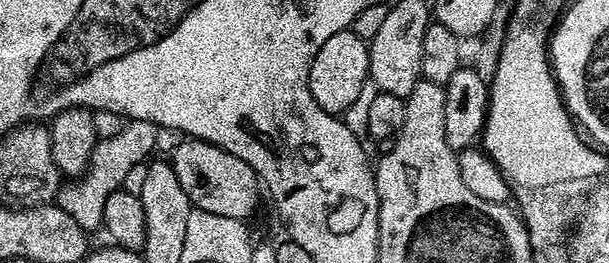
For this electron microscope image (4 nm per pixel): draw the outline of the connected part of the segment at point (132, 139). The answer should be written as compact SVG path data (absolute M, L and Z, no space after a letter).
M127 120L116 135L104 137L99 140L98 145L92 151L92 159L88 163L86 172L81 177L63 184L58 190L57 204L62 206L80 227L87 231L96 230L102 224L104 215L104 203L108 203L108 195L112 195L117 189L127 184L126 176L134 169L134 164L141 159L145 153L154 149L158 141L159 126L151 121Z

